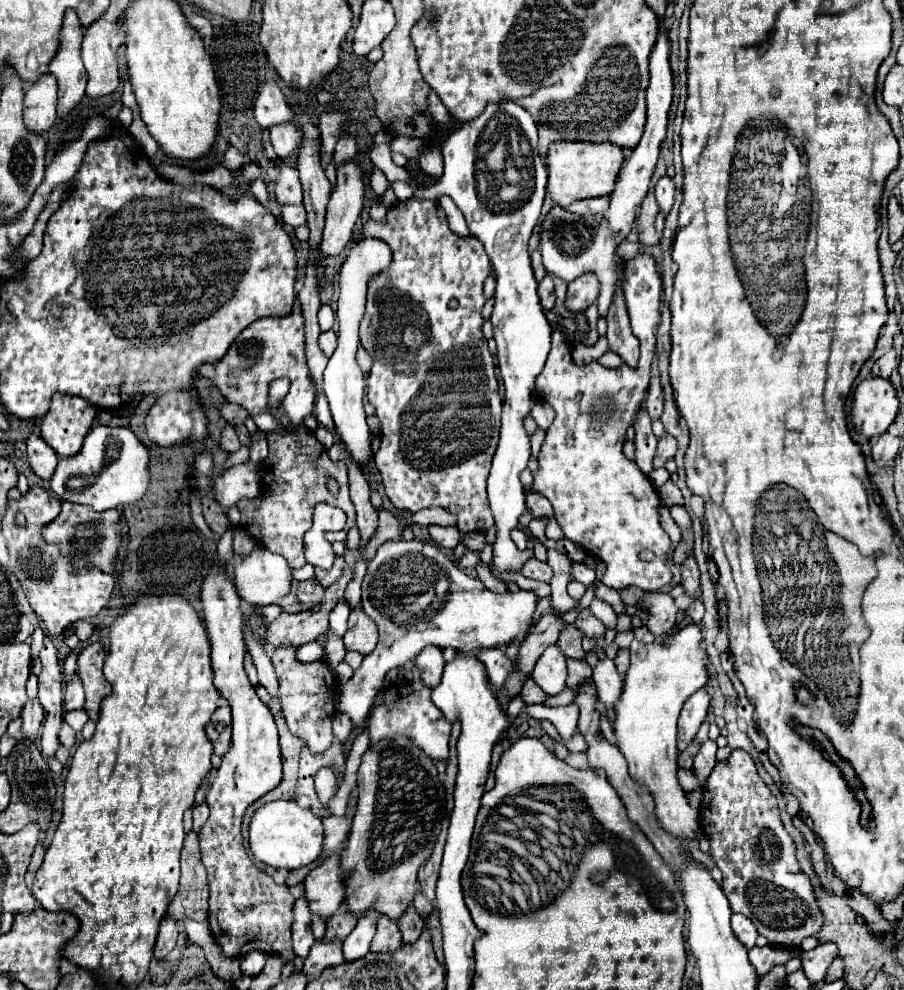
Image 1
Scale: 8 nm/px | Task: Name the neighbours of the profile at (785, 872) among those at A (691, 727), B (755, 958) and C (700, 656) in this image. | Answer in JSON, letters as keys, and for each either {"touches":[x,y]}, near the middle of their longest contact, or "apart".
{"A":"apart","B":{"touches":[781,946]},"C":{"touches":[699,820]}}

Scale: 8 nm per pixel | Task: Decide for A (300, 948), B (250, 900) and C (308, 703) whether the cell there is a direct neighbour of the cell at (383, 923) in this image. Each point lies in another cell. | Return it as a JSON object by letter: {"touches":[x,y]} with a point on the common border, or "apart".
{"A":"apart","B":"apart","C":"apart"}

